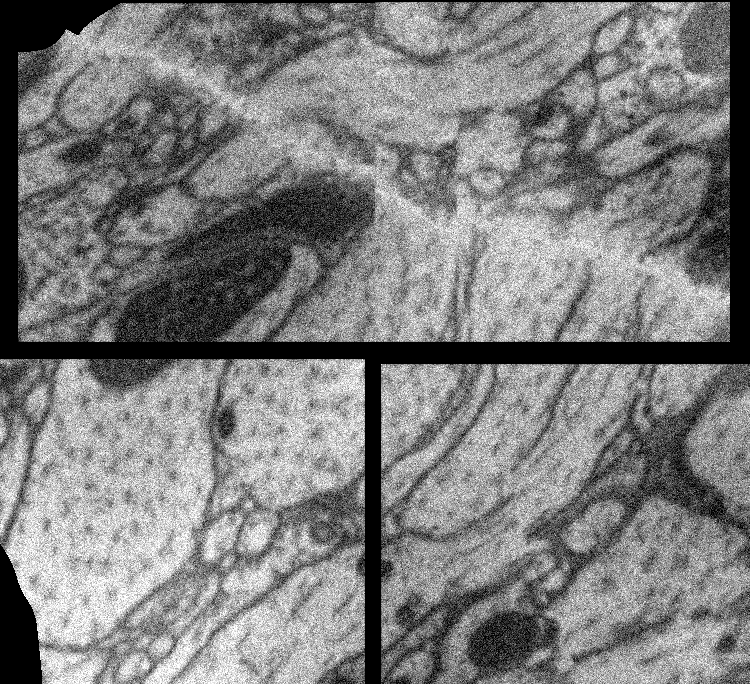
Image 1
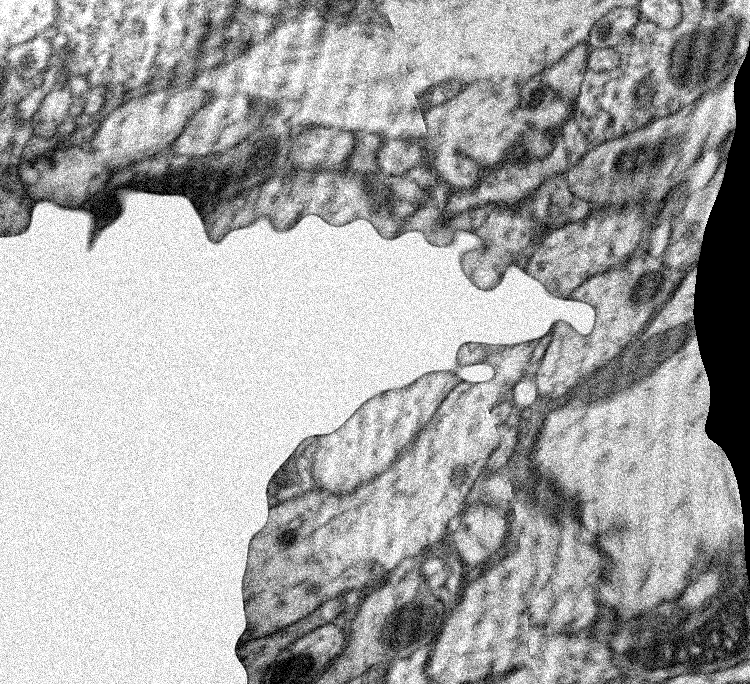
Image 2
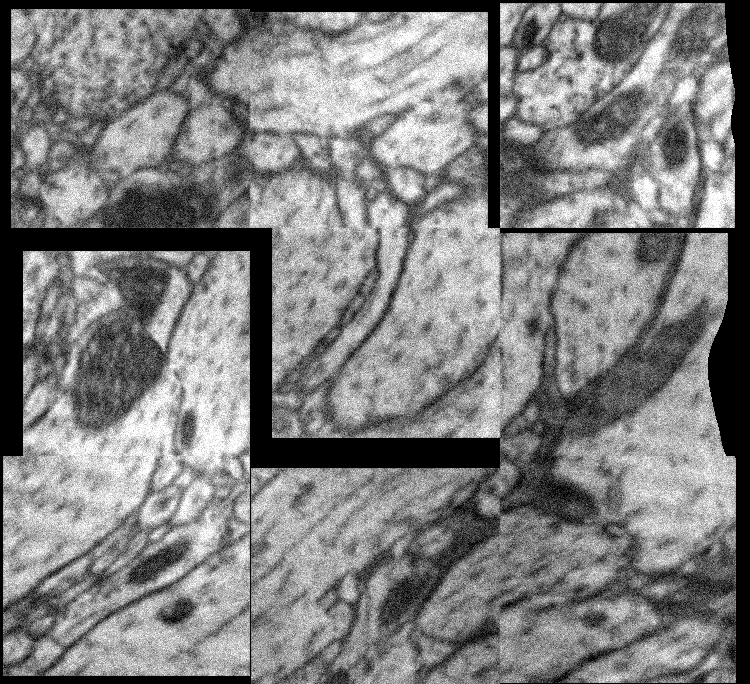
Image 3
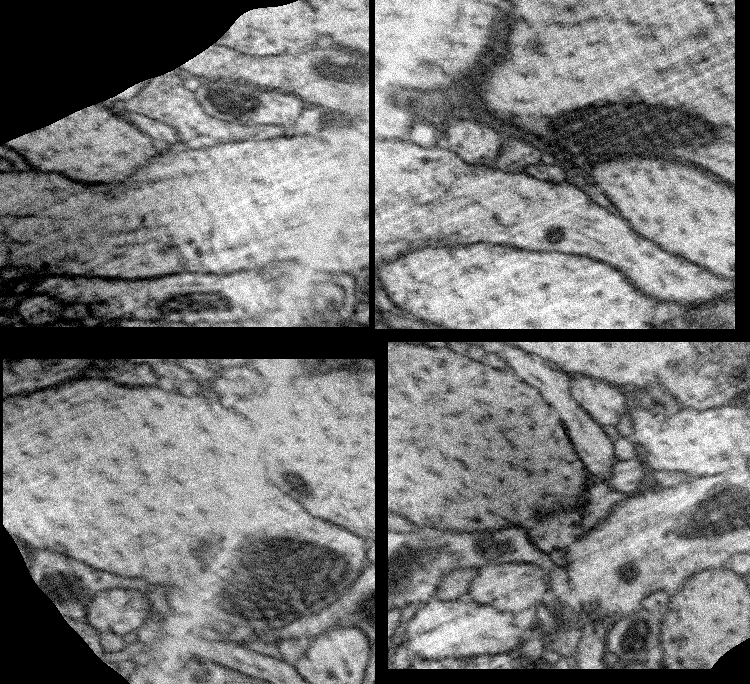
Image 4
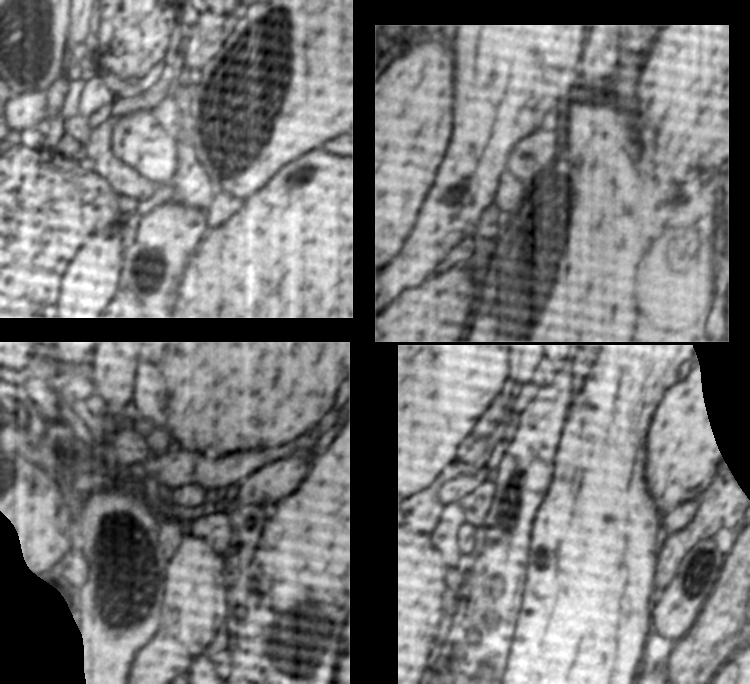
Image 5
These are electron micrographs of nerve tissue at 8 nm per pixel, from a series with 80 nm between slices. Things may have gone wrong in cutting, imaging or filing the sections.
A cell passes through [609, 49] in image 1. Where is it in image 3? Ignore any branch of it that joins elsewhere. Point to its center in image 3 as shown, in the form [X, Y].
[539, 18]

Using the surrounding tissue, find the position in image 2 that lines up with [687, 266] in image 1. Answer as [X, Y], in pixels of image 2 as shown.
[623, 300]

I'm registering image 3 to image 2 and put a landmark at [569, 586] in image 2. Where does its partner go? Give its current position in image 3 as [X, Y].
[601, 550]

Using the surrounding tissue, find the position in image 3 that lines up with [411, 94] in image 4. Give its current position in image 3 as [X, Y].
[462, 548]

